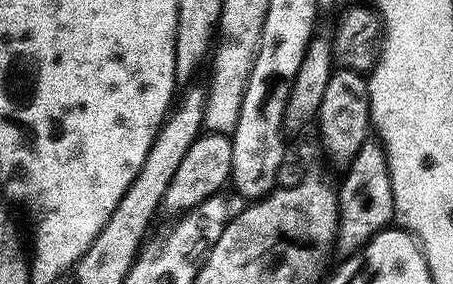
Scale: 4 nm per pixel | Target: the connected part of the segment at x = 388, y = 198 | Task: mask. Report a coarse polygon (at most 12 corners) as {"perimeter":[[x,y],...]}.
{"perimeter":[[367,140],[338,195],[336,250],[354,254],[395,221],[386,154]]}

